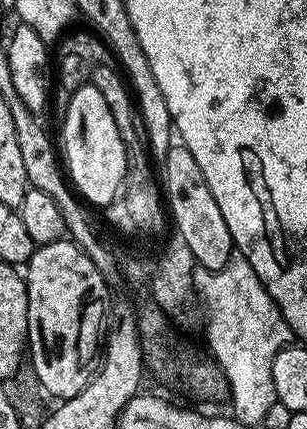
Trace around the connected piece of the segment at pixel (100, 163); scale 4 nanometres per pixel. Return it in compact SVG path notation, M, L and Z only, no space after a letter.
M86 84L73 93L69 103L63 107L63 114L65 119L61 122L59 150L64 165L69 165L68 181L86 203L89 201L98 208L110 206L125 184L127 152L123 148L119 128L115 128L115 116L111 116L111 108L107 108L107 100L103 100L99 88Z

